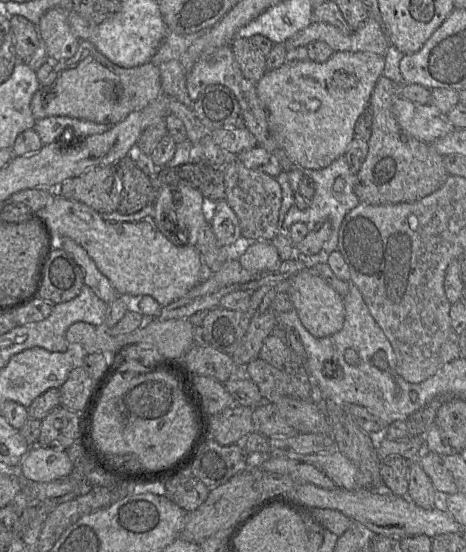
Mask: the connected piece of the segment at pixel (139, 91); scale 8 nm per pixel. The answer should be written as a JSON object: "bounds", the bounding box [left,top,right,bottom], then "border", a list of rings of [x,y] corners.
{"bounds":[31,40,162,125],"border":[[[82,40],[76,53],[69,59],[54,63],[49,77],[39,85],[31,99],[31,111],[35,120],[50,116],[69,116],[100,124],[115,125],[131,112],[139,110],[162,94],[159,66],[152,62],[124,68],[111,62],[90,40]]]}

